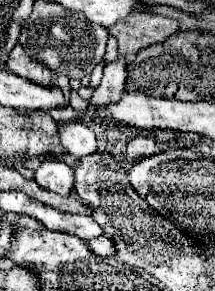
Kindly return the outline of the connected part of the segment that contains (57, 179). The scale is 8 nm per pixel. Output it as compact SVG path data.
M46 160L34 170L34 180L40 188L56 192L60 196L70 196L74 190L74 170L60 160Z

